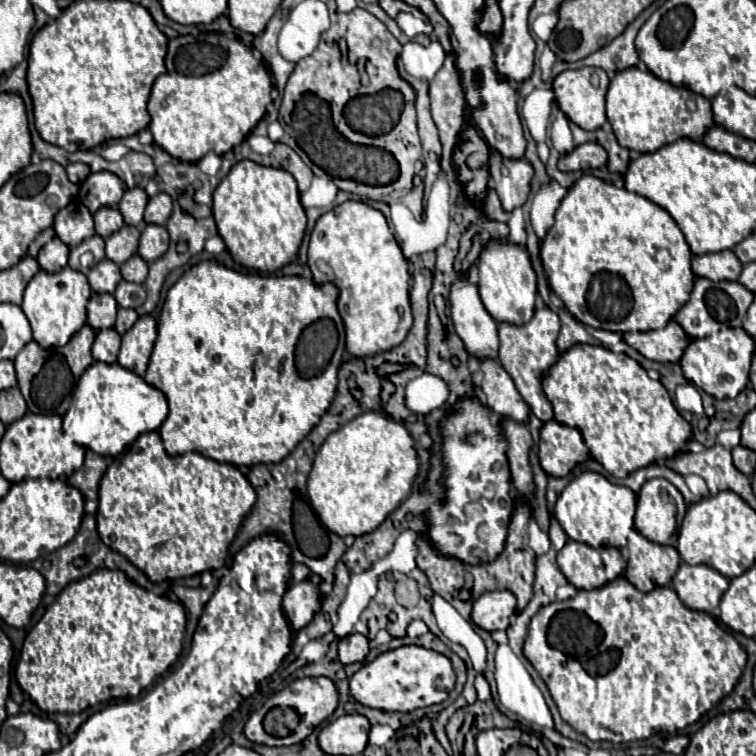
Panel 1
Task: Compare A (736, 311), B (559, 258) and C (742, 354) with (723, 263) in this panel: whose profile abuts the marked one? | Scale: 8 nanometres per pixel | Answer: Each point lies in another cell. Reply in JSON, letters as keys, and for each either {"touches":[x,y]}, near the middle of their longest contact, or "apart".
{"A":{"touches":[717,280]},"B":{"touches":[691,267]},"C":"apart"}

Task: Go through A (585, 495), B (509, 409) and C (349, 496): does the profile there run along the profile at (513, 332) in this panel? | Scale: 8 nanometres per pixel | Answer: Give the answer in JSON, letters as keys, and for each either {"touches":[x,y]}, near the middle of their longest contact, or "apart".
{"A":"apart","B":{"touches":[515,386]},"C":"apart"}

